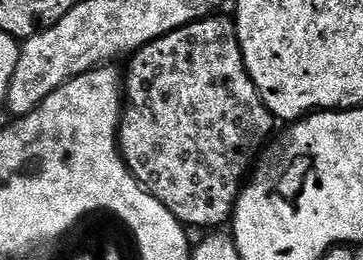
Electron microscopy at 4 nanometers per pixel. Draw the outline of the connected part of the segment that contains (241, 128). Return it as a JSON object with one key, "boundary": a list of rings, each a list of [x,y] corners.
{"boundary":[[[220,16],[184,25],[143,45],[131,54],[128,74],[125,72],[122,77],[118,148],[124,166],[147,193],[154,195],[166,211],[178,218],[181,225],[208,229],[204,231],[215,230],[212,229],[215,225],[229,224],[241,188],[258,154],[273,136],[274,124],[272,112],[265,107],[244,66],[236,22]]]}

